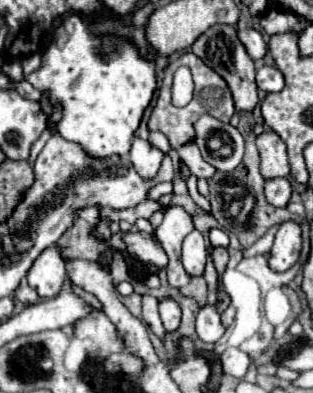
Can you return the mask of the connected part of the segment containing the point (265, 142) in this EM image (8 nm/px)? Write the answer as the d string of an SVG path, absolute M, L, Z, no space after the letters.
M263 131L261 135L257 135L257 149L261 155L261 175L265 179L289 175L285 143L275 131Z

